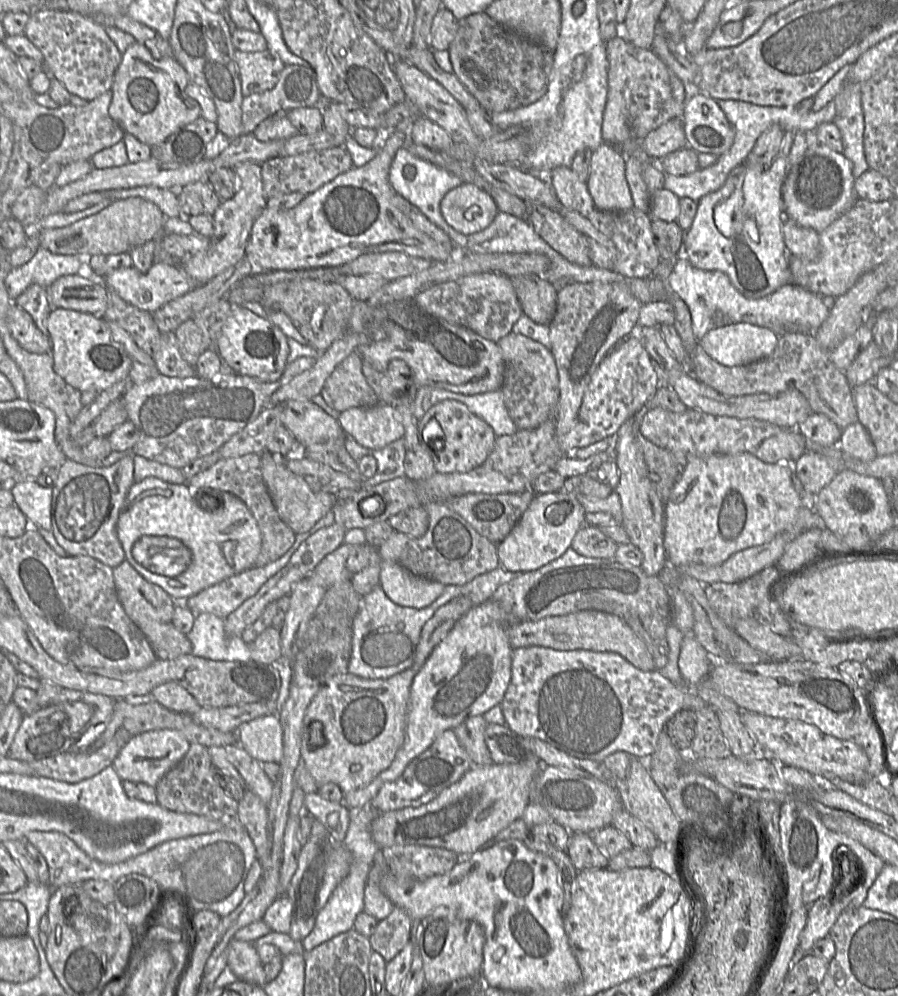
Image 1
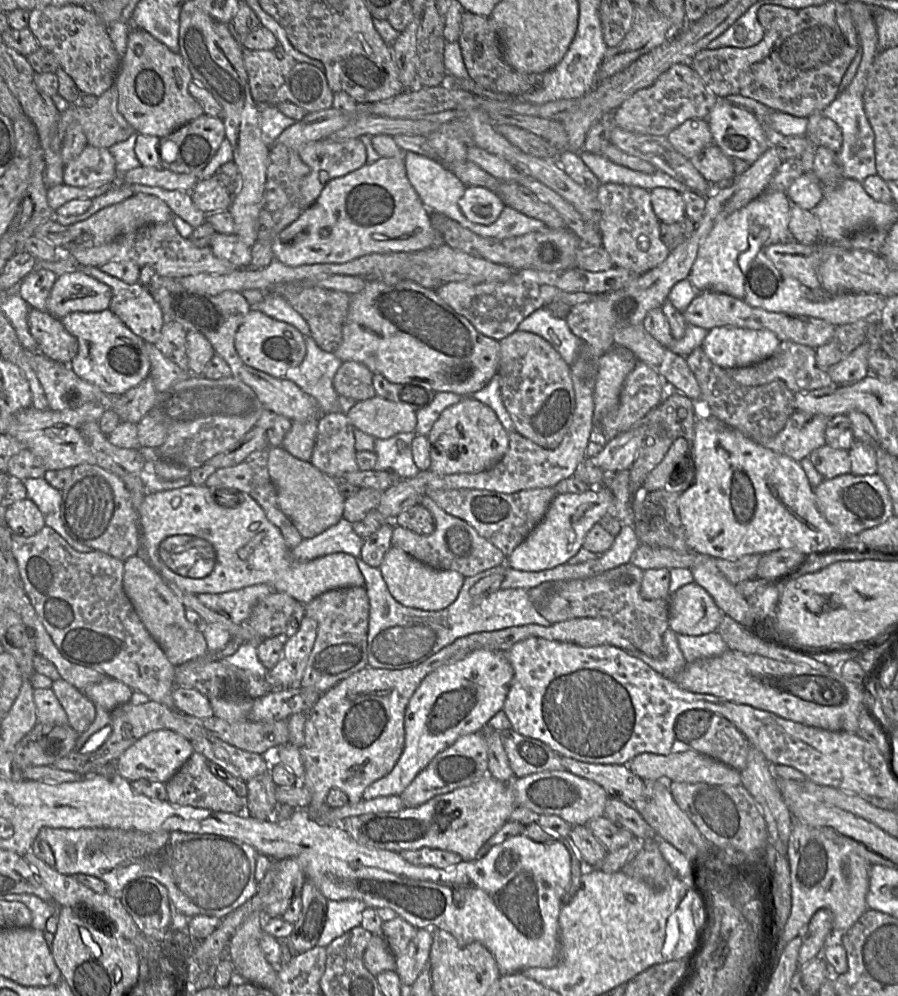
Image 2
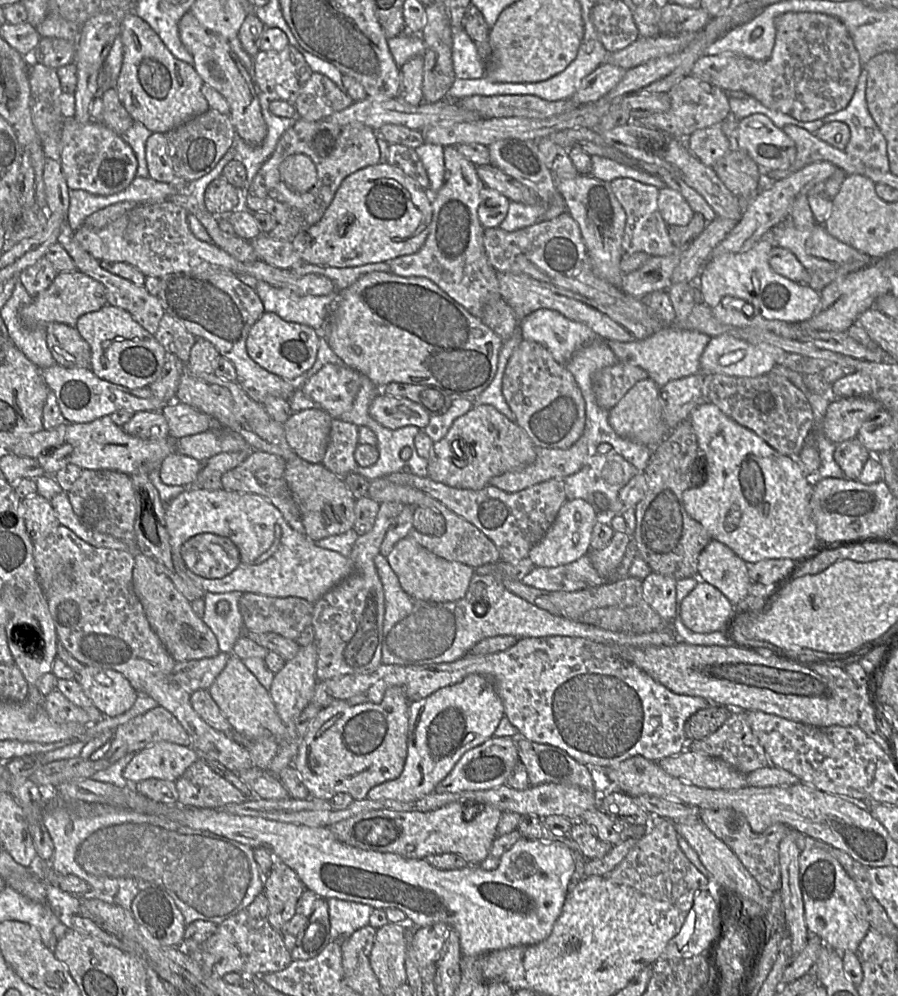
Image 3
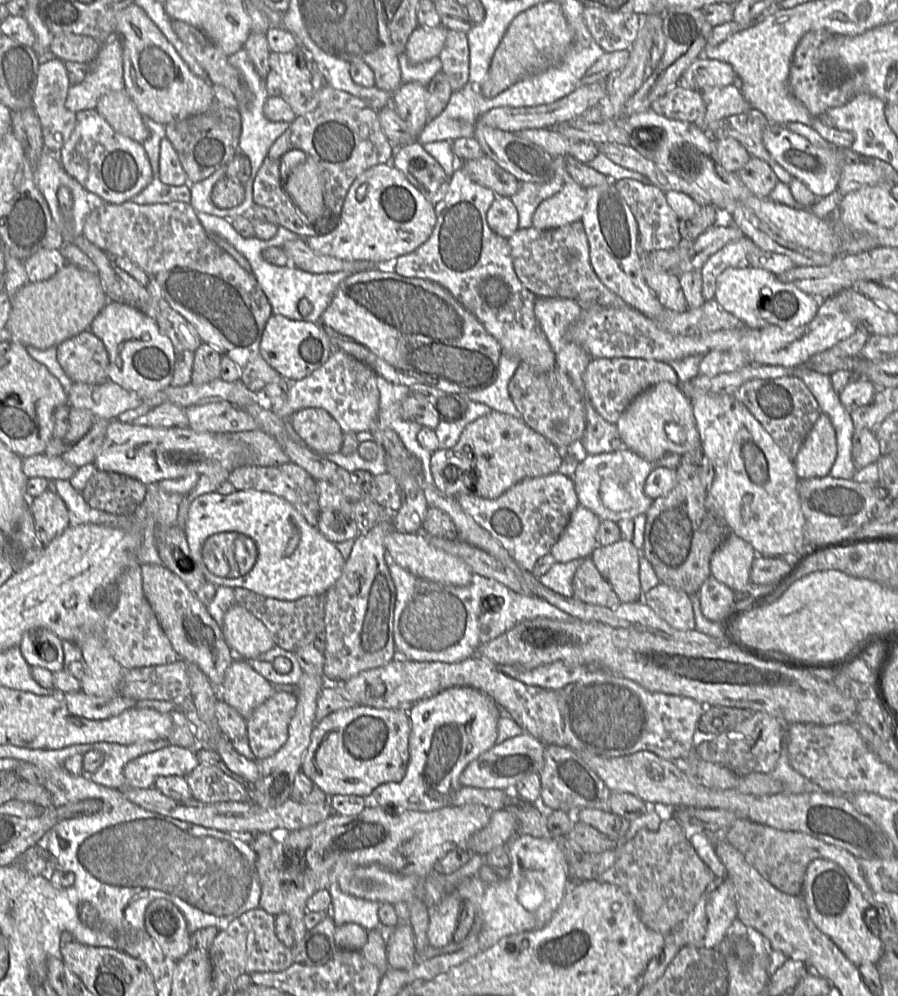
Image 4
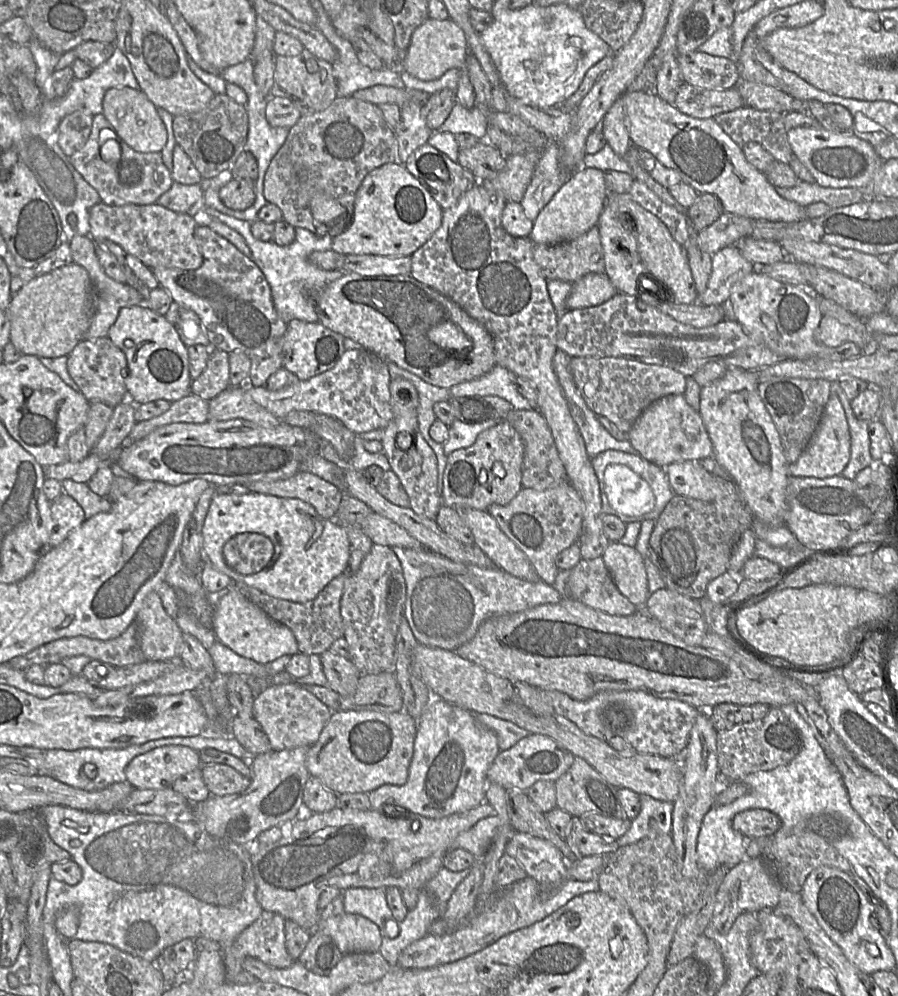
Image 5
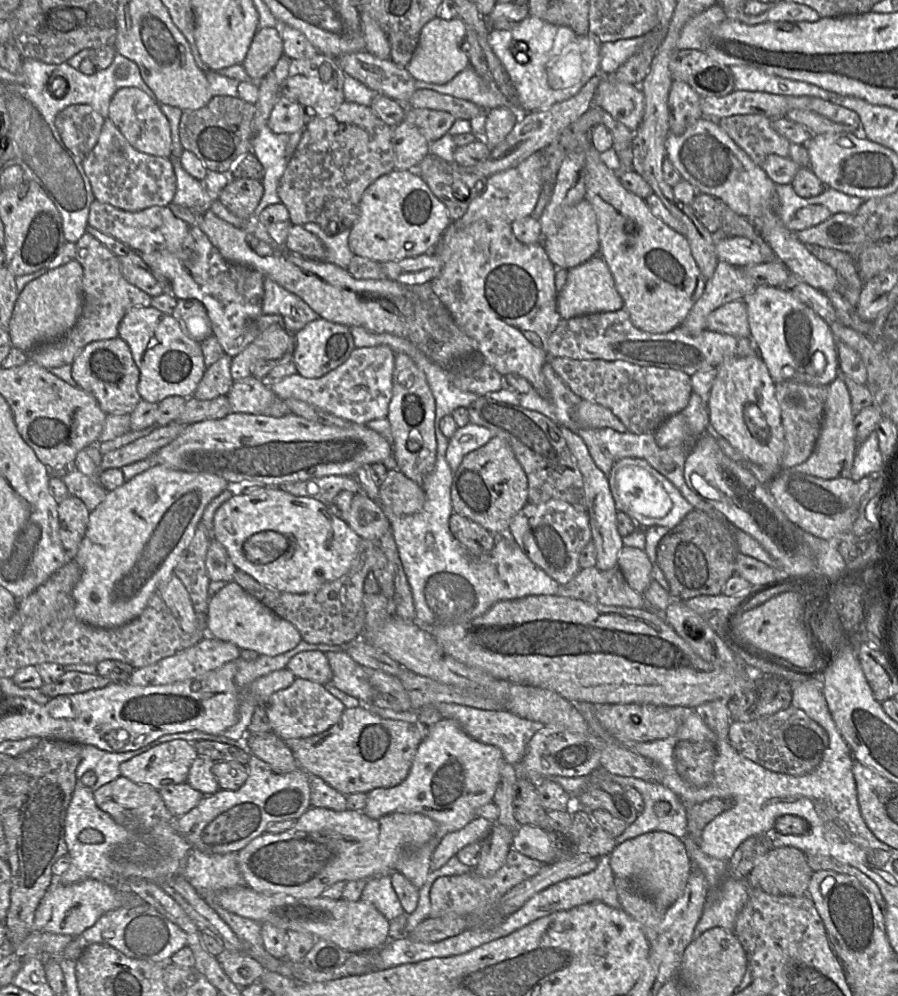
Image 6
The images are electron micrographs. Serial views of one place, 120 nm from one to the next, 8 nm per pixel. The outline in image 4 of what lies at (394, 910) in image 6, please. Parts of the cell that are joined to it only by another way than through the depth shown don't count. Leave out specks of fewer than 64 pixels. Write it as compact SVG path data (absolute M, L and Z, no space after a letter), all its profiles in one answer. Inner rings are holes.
M333 882L327 889L331 895L330 914L335 926L356 923L367 931L381 926L378 917L380 903L342 892Z

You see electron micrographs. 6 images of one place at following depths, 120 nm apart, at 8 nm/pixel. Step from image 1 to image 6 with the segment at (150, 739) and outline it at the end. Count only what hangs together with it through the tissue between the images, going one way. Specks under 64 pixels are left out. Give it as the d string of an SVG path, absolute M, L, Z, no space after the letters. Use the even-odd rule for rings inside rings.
M174 740L151 748L121 763L121 776L159 791L165 786L186 783L189 769L197 758L193 743Z

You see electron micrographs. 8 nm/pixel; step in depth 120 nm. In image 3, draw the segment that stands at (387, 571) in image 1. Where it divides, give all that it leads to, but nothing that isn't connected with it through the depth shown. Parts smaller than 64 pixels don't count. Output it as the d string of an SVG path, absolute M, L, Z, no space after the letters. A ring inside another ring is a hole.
M410 537L399 540L387 555L387 561L399 579L402 589L420 600L456 601L467 592L474 568L438 557Z

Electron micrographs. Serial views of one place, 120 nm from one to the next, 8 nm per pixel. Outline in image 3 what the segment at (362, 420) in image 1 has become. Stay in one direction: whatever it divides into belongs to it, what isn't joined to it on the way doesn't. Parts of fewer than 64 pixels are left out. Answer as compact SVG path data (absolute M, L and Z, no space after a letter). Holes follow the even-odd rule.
M383 393L373 399L369 406L369 414L375 421L390 430L415 426L423 431L430 419L417 403Z

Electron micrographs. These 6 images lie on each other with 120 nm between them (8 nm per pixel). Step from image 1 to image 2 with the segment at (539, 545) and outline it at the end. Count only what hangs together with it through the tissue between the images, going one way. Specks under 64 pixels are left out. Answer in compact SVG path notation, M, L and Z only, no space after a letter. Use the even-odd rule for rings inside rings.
M607 487L593 488L582 493L556 494L543 519L506 557L505 564L522 571L541 571L565 564L581 549L587 532L609 512L613 501L613 494Z

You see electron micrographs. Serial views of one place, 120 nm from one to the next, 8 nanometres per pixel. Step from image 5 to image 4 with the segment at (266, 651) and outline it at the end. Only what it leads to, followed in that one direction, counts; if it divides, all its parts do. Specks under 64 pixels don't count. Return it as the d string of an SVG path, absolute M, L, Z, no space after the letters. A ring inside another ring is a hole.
M237 603L226 612L221 630L235 655L244 660L258 660L260 655L276 646L264 623Z

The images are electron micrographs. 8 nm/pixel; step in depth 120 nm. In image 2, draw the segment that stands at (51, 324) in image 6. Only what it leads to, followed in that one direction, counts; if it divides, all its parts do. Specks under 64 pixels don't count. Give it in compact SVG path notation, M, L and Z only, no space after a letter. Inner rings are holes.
M78 269L57 276L47 299L46 311L61 319L73 312L101 312L109 308L108 286Z

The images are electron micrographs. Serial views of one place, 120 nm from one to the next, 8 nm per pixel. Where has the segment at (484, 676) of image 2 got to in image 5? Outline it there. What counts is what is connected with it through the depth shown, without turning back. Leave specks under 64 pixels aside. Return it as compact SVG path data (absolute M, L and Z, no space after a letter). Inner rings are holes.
M433 698L426 709L423 711L419 719L417 720L417 732L414 741L414 752L413 757L409 766L408 771L408 779L403 785L392 785L392 784L384 784L375 790L369 793L371 808L377 810L379 812L385 811L383 804L394 804L397 806L401 806L407 810L407 812L411 812L414 814L419 814L429 818L442 818L445 816L449 816L455 813L460 813L471 808L474 808L483 802L485 802L486 798L486 788L488 785L487 782L487 771L493 763L494 759L499 754L500 749L498 747L498 739L496 734L482 725L476 718L475 714L471 711L468 711L464 708L453 705L445 700L439 698Z

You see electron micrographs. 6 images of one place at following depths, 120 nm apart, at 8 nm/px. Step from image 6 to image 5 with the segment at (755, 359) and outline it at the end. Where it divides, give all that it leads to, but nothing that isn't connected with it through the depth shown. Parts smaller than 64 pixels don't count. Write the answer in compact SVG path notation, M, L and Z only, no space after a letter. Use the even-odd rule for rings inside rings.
M728 368L726 372L719 379L701 388L698 413L702 419L703 425L705 426L705 429L712 442L712 457L716 460L716 462L720 466L722 466L729 473L730 478L735 483L742 500L750 509L754 518L757 521L763 522L765 524L785 524L786 489L787 489L787 484L790 478L788 475L789 463L787 462L783 454L783 447L782 447L777 429L775 427L775 424L773 423L773 420L769 412L767 411L765 405L763 404L759 396L757 387L760 381L761 381L760 375L755 370L744 370L741 368Z

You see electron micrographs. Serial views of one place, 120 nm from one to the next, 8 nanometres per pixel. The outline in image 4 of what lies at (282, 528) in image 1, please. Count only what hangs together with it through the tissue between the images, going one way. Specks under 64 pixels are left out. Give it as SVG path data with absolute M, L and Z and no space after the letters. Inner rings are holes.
M287 462L278 466L245 465L230 471L227 479L236 490L257 490L275 494L289 501L313 526L319 518L319 494L316 480L303 468Z

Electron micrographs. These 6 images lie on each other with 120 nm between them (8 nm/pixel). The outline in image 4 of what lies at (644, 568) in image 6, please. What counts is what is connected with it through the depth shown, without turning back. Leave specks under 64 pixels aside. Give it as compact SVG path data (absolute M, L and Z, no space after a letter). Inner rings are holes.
M620 539L607 546L597 545L590 555L623 603L641 602L643 599L639 578L640 554L632 541Z

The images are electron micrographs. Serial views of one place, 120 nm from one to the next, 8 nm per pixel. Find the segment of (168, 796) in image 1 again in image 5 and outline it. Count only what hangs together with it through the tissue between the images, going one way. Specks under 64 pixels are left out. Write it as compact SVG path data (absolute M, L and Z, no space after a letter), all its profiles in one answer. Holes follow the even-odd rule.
M207 764L200 767L203 781L211 796L229 796L244 792L250 779L224 764Z

